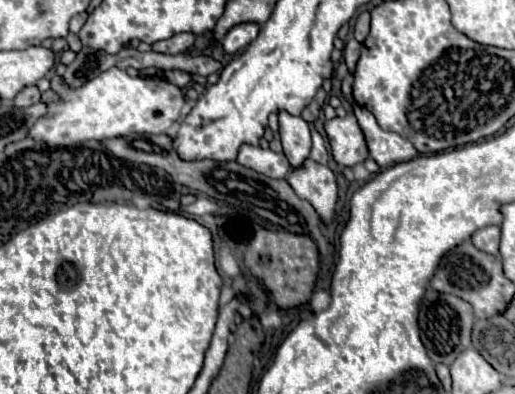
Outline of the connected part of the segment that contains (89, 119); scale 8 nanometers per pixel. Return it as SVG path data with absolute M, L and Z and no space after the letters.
M109 68L107 72L99 74L95 80L87 82L87 86L81 86L79 90L63 90L61 78L51 78L51 90L55 90L61 96L61 102L49 104L51 114L43 118L43 122L35 122L31 128L31 136L35 140L43 140L51 146L71 146L85 140L107 140L123 134L163 134L171 126L175 126L187 106L187 96L183 94L183 88L171 84L165 78L141 78L141 76L129 76L121 68Z

